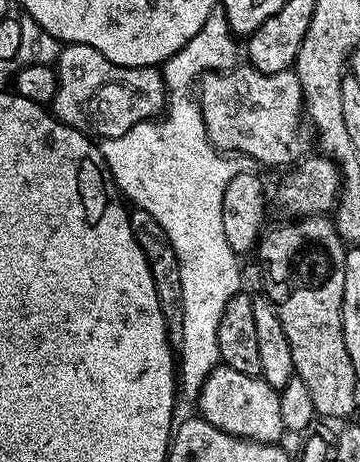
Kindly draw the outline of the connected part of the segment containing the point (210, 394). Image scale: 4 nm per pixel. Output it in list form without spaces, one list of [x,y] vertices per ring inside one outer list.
[[[217,366],[212,369],[211,376],[205,381],[197,406],[198,414],[205,421],[209,421],[209,425],[230,435],[252,439],[258,443],[274,444],[280,442],[279,438],[284,438],[278,390],[269,386],[260,376],[237,373],[237,369]]]

